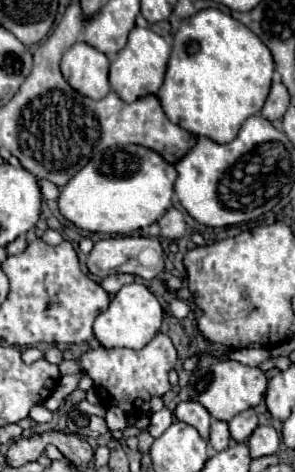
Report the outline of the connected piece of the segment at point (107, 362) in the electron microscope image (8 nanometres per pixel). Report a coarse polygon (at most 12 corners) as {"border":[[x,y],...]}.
{"border":[[158,333],[144,349],[104,349],[62,361],[80,369],[104,407],[138,413],[170,391],[176,349]]}

